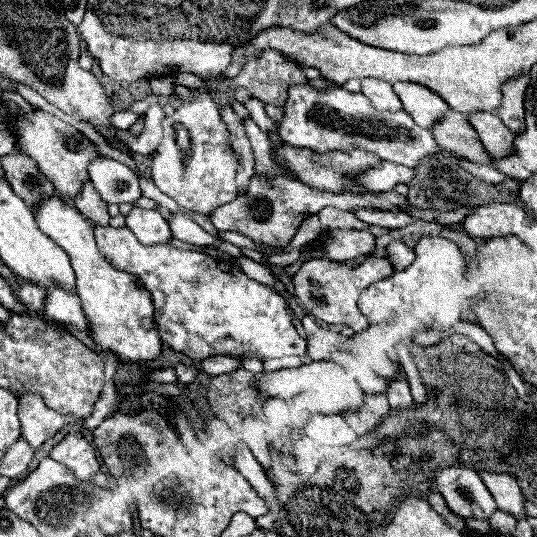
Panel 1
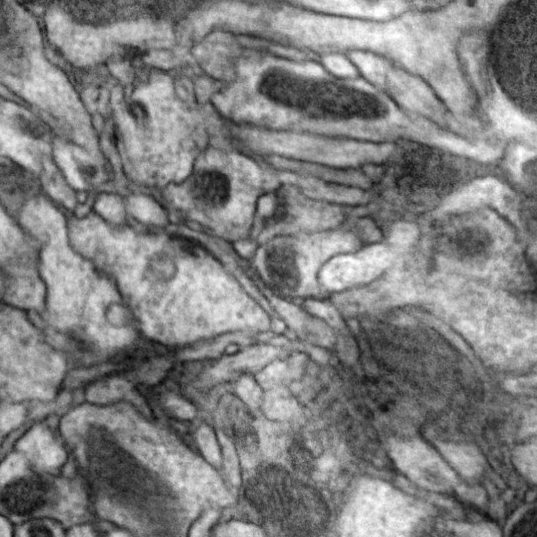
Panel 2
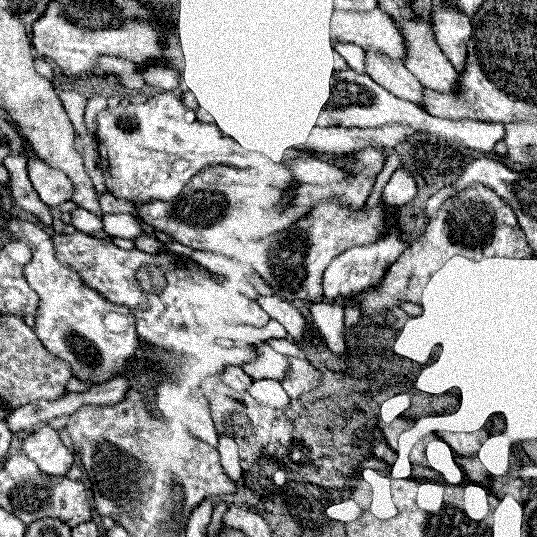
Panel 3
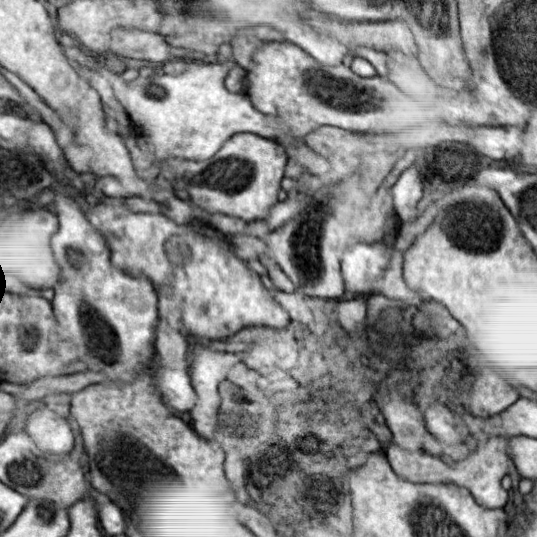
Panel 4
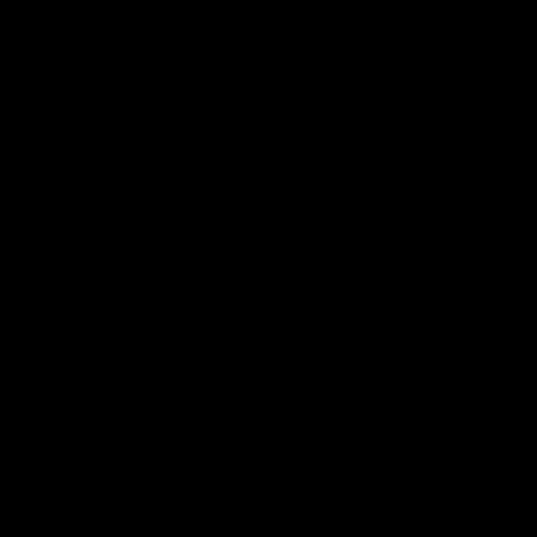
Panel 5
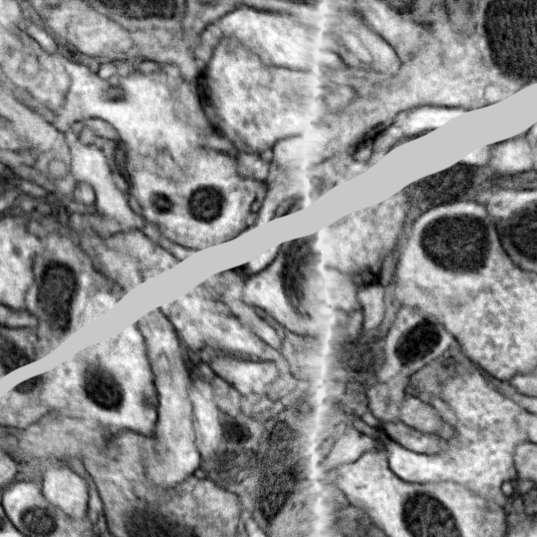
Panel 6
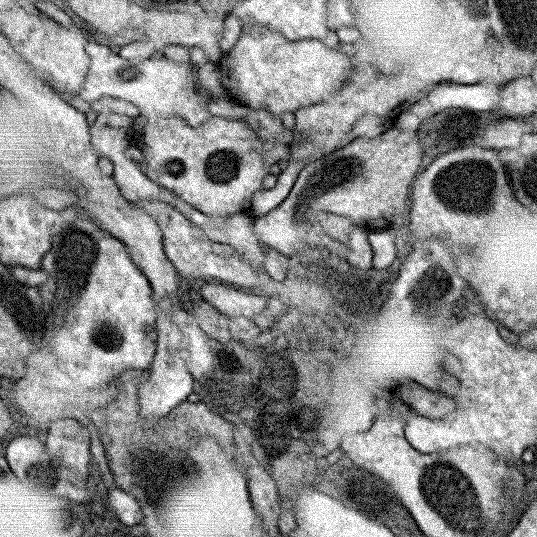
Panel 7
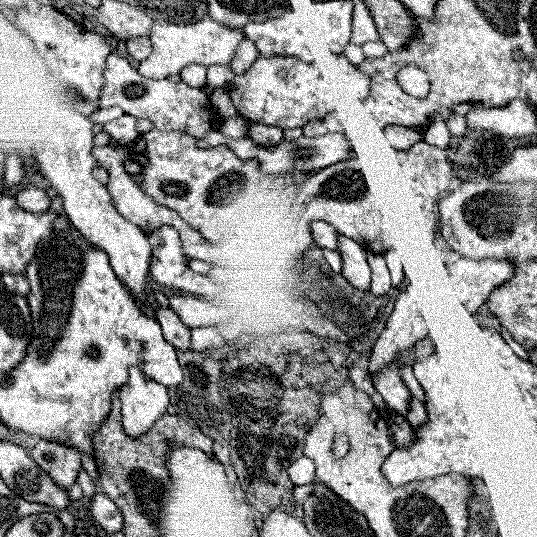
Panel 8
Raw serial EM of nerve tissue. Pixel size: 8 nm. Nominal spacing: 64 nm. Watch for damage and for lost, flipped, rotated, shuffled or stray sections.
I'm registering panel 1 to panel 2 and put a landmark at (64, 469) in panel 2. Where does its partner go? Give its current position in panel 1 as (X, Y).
(96, 483)

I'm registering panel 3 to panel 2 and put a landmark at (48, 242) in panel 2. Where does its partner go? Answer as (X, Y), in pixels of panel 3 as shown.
(31, 255)

